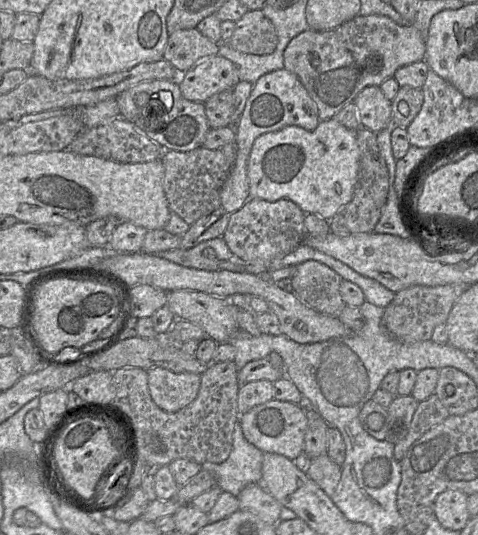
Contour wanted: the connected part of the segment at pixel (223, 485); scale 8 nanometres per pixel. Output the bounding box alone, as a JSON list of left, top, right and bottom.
[202,421,264,497]

